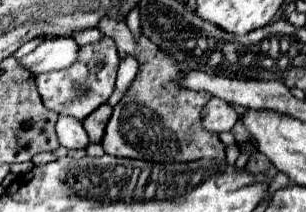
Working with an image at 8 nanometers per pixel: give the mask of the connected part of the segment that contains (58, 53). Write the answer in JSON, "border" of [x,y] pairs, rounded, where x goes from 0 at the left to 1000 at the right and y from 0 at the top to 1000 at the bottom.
{"border":[[[176,175],[176,184],[131,203],[105,250],[78,259],[59,297],[85,316],[105,354],[131,354],[131,344],[157,344],[176,325],[229,316],[248,259],[255,259],[255,222],[248,203],[235,203],[235,184]]]}

